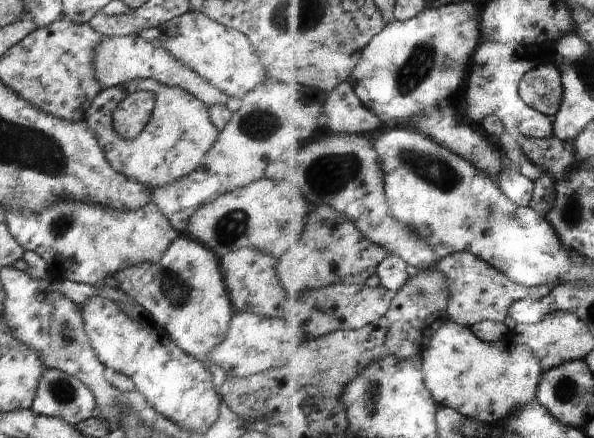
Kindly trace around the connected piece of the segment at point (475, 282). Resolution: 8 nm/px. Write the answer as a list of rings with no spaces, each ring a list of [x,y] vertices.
[[[474,253],[449,255],[439,260],[438,269],[442,273],[446,273],[446,277],[452,281],[450,283],[450,289],[452,289],[451,320],[468,327],[474,327],[477,323],[486,320],[506,321],[506,317],[510,315],[515,304],[543,298],[555,288],[552,284],[549,284],[548,287],[518,285],[518,283],[503,277],[496,267],[490,265],[488,261],[480,259]]]

